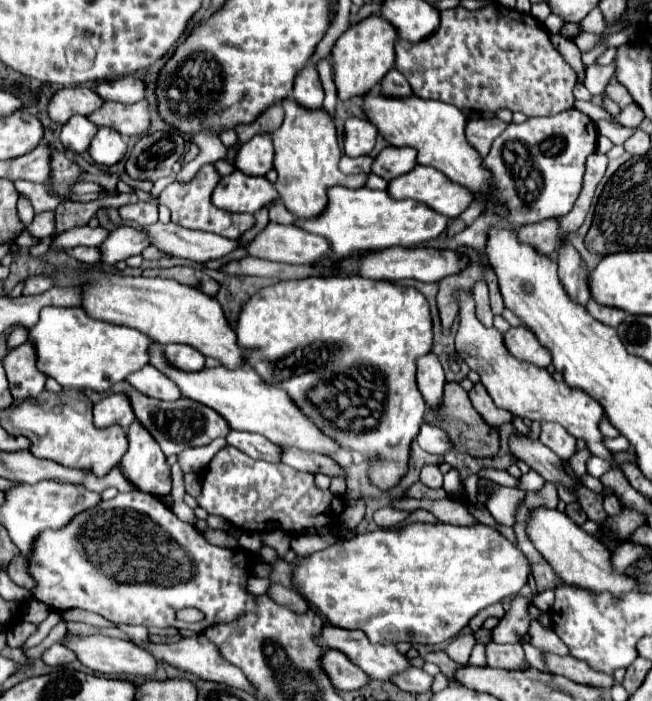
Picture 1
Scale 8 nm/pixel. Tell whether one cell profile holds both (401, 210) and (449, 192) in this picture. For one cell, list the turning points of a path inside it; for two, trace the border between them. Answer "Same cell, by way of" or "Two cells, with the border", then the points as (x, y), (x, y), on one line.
Two cells, with the border (386, 190), (393, 199), (413, 200), (424, 203), (427, 207), (448, 217), (451, 221)

